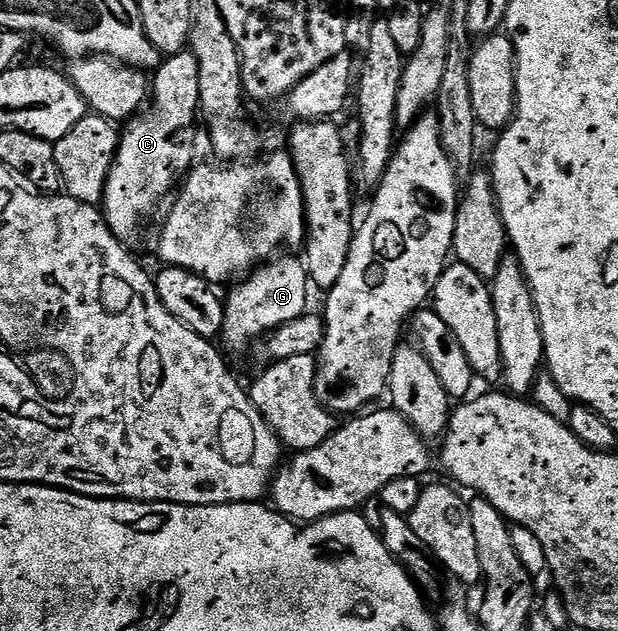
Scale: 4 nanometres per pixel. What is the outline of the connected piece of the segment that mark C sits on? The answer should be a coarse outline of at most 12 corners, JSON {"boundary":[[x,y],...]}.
{"boundary":[[166,56],[122,128],[101,204],[133,238],[191,170],[201,69]]}

